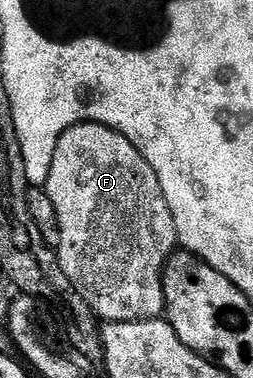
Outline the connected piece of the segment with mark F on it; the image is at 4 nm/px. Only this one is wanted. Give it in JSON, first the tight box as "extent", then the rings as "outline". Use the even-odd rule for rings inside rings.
{"extent":[45,121,179,323],"outline":[[[92,121],[81,123],[69,127],[69,131],[65,131],[65,135],[61,135],[61,139],[57,143],[57,151],[53,151],[53,167],[47,168],[47,172],[49,179],[45,182],[45,190],[53,207],[56,208],[56,219],[61,231],[61,243],[57,248],[61,271],[65,271],[69,283],[79,292],[81,299],[85,299],[85,303],[89,303],[96,318],[107,323],[112,321],[153,321],[162,318],[165,313],[163,270],[166,269],[171,254],[176,252],[179,236],[177,227],[173,223],[173,211],[169,211],[169,203],[165,203],[161,183],[157,183],[157,175],[153,171],[153,167],[149,167],[149,163],[143,158],[141,151],[137,151],[137,147],[133,147],[133,143],[129,143],[129,139],[125,139],[125,135],[121,135],[109,127],[98,125]]]}

